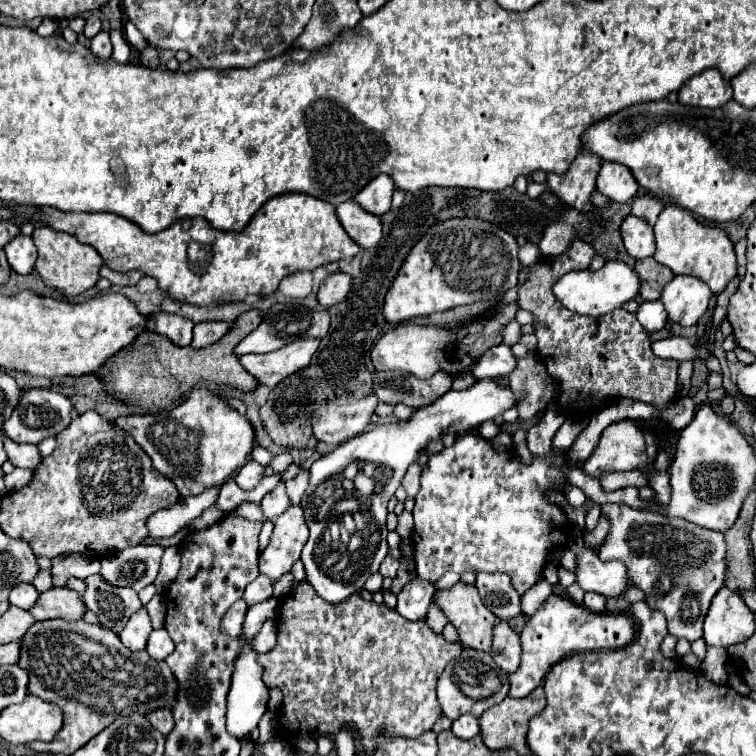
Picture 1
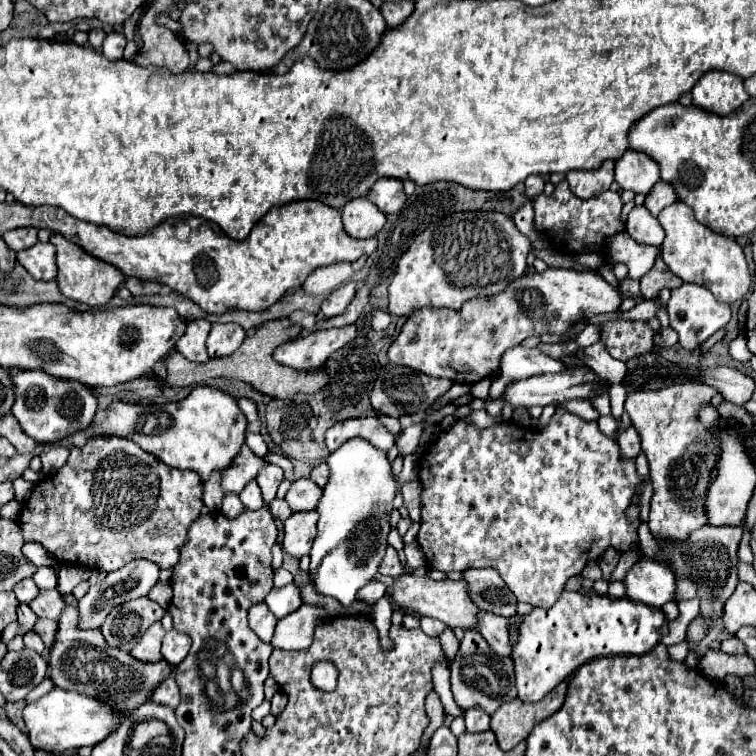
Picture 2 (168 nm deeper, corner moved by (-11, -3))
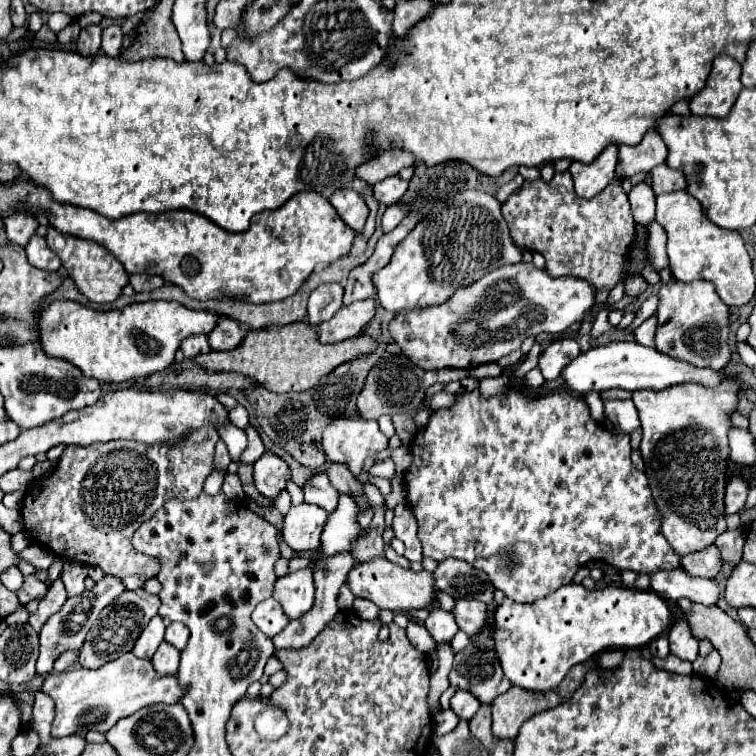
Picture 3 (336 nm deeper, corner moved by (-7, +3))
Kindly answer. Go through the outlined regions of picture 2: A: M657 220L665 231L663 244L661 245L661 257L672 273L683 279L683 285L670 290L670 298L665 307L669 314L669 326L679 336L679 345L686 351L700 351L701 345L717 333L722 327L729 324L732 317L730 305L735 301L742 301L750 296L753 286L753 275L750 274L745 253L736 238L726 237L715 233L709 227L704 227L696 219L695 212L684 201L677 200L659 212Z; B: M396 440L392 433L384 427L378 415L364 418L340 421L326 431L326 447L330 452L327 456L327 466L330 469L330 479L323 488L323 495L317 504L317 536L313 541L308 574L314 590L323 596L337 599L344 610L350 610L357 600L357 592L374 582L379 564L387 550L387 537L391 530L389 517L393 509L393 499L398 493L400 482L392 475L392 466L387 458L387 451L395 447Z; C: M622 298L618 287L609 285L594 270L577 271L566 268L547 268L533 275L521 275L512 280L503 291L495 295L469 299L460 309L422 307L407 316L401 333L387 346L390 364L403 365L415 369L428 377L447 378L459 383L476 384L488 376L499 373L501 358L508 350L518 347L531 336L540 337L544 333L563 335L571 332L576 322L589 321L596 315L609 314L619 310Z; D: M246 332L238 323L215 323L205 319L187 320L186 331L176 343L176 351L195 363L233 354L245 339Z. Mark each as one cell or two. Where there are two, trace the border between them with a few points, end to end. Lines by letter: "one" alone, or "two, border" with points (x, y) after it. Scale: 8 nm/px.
A: two, border (684, 283), (692, 282), (703, 285), (718, 300), (729, 305)
B: two, border (330, 453), (347, 440), (360, 437), (386, 454)
C: one
D: two, border (212, 324), (209, 327), (205, 340), (205, 348), (209, 358)

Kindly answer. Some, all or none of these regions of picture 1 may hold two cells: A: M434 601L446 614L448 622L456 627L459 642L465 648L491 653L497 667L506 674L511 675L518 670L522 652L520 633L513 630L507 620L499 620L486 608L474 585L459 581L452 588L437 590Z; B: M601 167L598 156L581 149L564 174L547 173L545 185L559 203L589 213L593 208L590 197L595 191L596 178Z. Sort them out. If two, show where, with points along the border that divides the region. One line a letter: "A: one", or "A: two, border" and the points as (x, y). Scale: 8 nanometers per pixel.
A: two, border (499, 620), (495, 624), (491, 652)
B: one

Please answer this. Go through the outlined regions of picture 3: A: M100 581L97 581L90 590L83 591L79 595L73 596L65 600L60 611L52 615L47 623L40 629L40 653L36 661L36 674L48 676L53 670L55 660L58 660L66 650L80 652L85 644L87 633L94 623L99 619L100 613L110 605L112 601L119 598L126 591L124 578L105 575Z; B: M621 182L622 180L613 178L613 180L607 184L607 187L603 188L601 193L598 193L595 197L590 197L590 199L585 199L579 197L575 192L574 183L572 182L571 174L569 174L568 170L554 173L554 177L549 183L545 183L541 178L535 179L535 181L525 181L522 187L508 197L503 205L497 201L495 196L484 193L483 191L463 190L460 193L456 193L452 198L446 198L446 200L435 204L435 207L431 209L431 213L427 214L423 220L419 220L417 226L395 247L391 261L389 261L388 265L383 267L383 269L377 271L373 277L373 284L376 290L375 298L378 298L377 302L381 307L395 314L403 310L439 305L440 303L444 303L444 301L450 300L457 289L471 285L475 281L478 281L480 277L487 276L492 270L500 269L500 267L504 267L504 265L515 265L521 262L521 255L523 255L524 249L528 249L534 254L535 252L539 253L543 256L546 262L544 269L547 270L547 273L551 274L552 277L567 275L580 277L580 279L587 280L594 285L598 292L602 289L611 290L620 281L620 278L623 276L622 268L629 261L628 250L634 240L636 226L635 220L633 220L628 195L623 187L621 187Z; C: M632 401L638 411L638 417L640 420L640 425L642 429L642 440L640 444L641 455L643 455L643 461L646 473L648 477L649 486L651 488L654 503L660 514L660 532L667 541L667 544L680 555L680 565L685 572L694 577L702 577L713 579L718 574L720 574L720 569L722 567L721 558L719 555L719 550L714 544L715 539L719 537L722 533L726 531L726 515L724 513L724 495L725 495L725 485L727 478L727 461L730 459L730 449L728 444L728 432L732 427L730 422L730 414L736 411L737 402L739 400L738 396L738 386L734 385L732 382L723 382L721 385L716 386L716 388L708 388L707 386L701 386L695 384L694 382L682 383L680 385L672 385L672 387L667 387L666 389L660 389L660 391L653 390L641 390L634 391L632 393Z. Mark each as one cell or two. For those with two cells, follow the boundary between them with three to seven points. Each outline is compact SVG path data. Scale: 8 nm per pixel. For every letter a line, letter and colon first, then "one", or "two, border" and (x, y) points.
A: one
B: two, border (502, 205), (501, 215), (507, 225), (510, 237), (522, 250)
C: two, border (713, 544), (696, 551), (680, 556)

